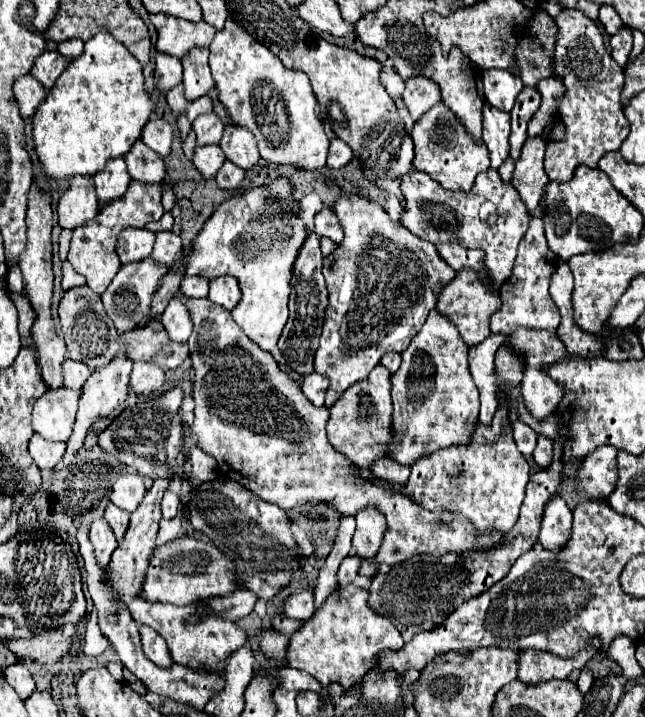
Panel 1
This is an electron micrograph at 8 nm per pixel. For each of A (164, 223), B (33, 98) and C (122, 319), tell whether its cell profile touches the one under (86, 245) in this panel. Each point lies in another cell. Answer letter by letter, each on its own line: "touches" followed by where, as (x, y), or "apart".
A: touches (156, 219)
B: apart
C: touches (112, 279)

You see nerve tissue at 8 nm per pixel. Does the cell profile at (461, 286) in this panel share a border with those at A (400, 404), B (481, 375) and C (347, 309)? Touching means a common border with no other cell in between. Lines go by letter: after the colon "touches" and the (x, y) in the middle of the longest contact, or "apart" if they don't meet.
A: touches (453, 325)
B: touches (482, 341)
C: touches (442, 287)

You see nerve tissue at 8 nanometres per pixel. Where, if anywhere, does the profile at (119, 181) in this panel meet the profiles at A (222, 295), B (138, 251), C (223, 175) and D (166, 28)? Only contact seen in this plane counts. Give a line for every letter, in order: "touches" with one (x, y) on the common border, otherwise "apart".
A: apart
B: apart
C: apart
D: apart

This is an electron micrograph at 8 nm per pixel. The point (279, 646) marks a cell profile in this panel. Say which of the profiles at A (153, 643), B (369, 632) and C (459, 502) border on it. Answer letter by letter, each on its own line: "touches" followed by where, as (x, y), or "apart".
A: apart
B: touches (286, 647)
C: apart

